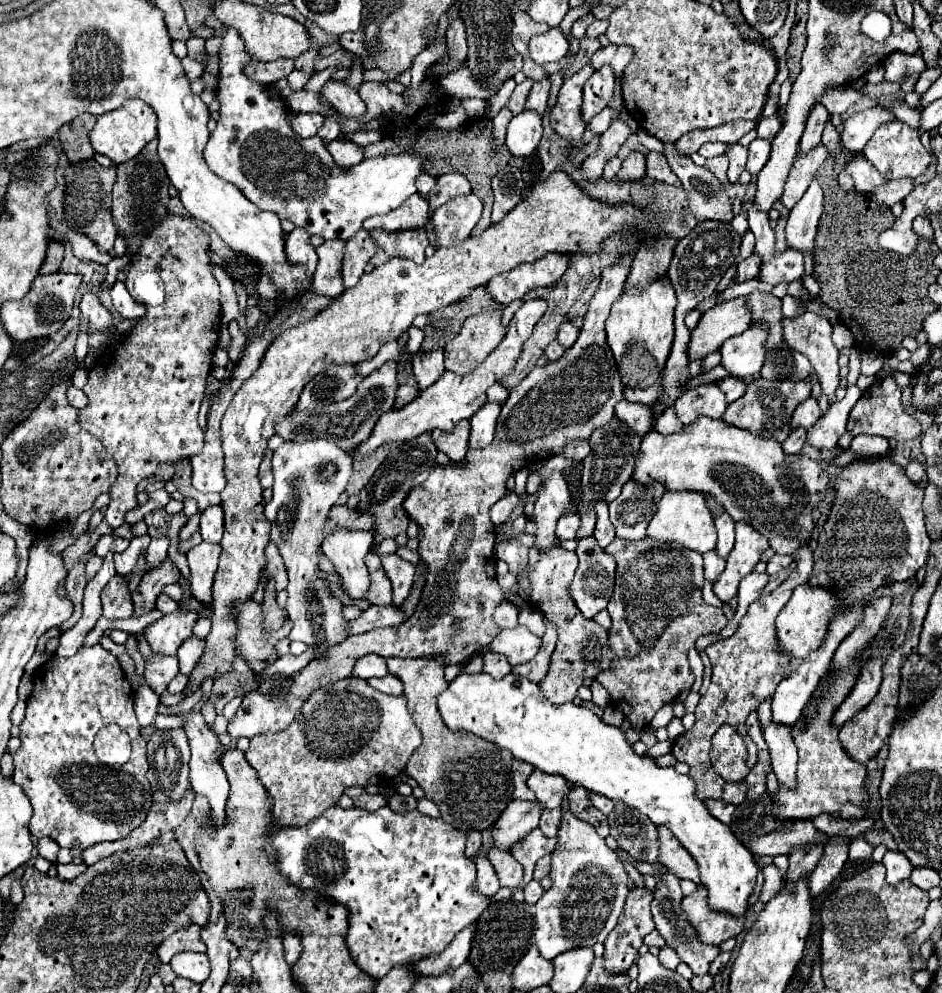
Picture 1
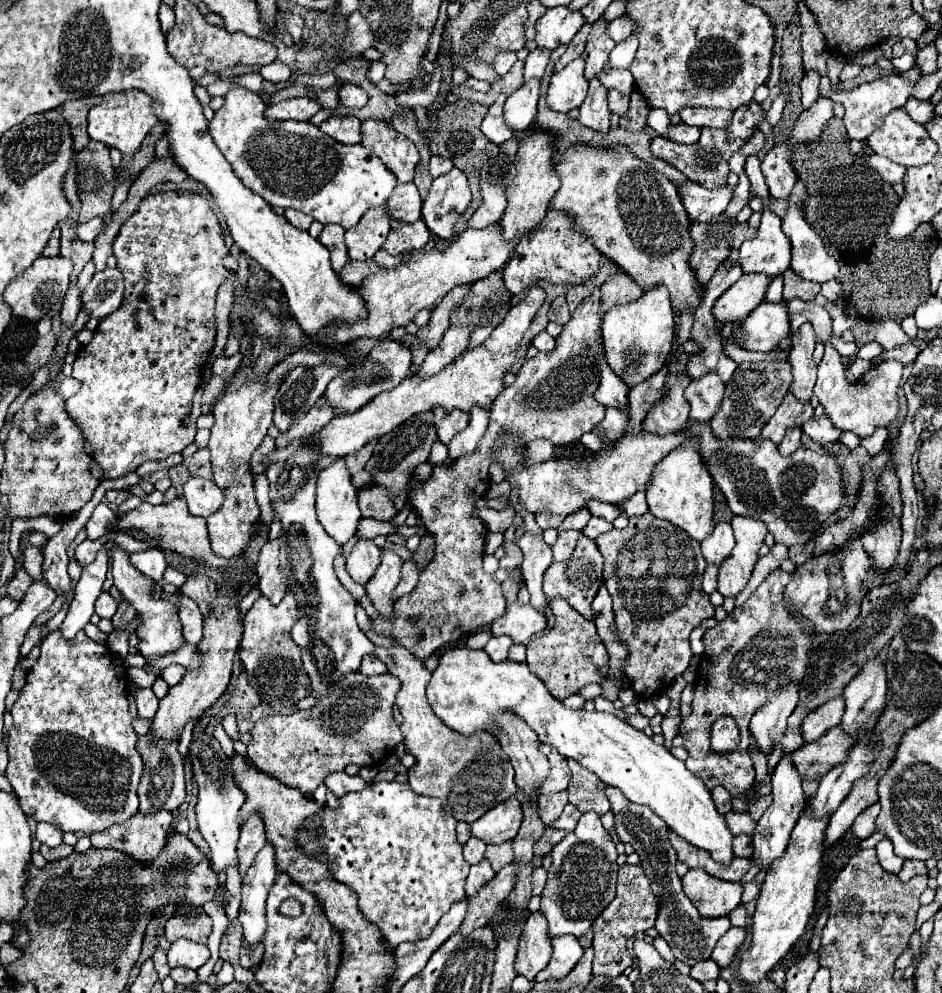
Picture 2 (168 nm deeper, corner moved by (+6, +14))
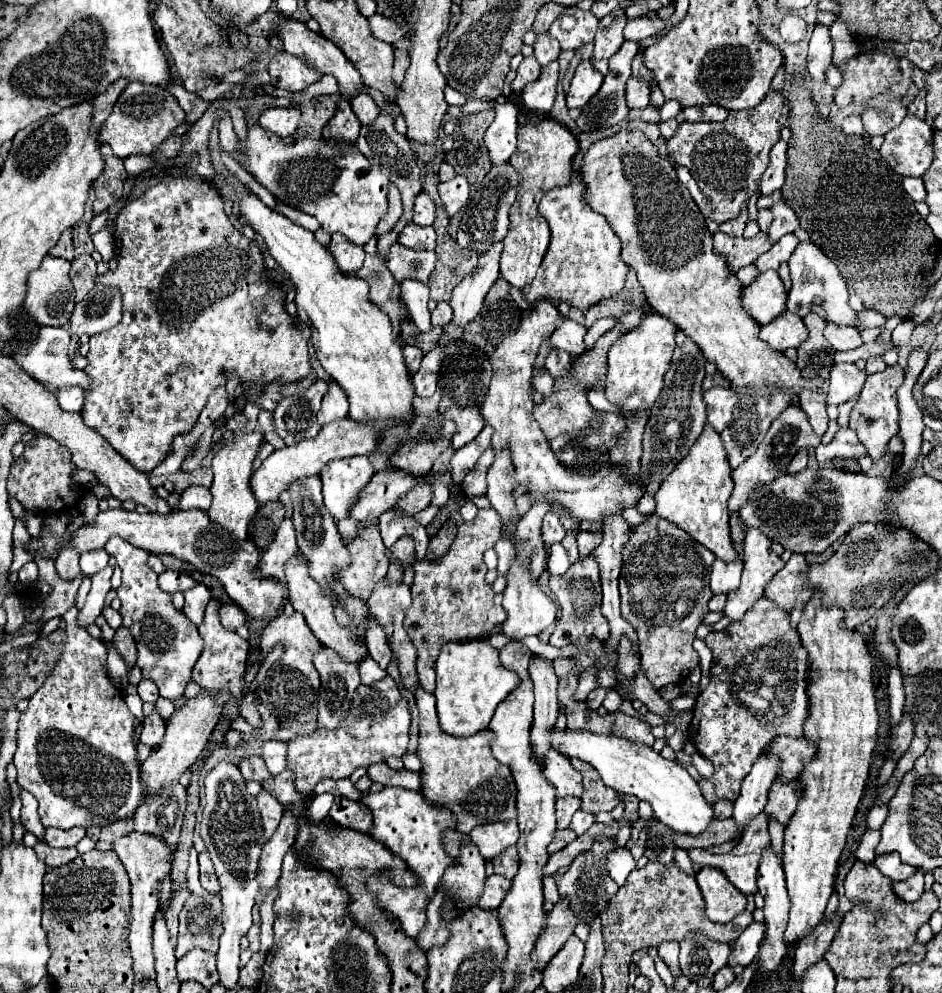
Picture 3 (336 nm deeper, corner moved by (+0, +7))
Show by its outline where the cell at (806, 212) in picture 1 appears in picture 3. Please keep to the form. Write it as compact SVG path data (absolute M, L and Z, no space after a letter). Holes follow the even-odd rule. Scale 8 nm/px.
M802 242L796 248L794 256L790 256L788 264L790 264L790 276L792 276L792 290L788 292L790 312L804 318L812 312L814 302L820 300L820 306L826 312L826 322L832 322L838 326L858 326L858 314L848 306L848 290L846 290L844 278L840 276L836 264L816 244Z

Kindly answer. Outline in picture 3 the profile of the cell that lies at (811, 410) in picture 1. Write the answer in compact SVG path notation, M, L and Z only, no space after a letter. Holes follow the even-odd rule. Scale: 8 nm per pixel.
M788 406L770 426L768 434L764 436L762 444L758 446L756 454L752 454L748 460L744 460L734 472L732 472L732 478L734 478L734 492L728 500L728 508L730 508L730 514L738 514L740 508L748 502L748 496L752 490L756 490L758 486L764 486L764 484L770 484L774 482L782 472L786 472L790 460L796 456L798 450L802 448L816 448L820 444L820 438L814 436L814 430L810 428L810 422L808 422L808 416L798 408L798 406Z

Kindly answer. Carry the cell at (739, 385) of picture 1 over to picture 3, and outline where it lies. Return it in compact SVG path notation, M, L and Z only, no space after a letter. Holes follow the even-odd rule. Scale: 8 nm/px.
M712 374L712 376L706 376L704 378L704 384L702 384L702 388L704 390L708 390L708 388L714 388L714 386L722 386L722 388L730 388L730 382L722 376L722 374Z

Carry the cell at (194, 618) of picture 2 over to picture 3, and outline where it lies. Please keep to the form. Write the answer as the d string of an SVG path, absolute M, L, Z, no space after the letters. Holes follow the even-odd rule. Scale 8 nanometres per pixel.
M198 584L194 588L190 588L188 592L184 592L186 596L186 604L182 608L182 612L198 626L202 622L202 616L204 616L204 608L208 606L208 602L212 600L210 596L210 590L204 586L204 584Z

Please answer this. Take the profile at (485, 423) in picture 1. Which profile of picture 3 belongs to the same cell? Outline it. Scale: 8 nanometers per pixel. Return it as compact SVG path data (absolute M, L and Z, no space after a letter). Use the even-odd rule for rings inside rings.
M486 424L484 430L466 446L462 446L460 450L456 450L454 460L452 460L452 480L456 484L462 484L464 476L476 466L476 460L480 458L480 454L490 446L490 438L492 438L492 428Z

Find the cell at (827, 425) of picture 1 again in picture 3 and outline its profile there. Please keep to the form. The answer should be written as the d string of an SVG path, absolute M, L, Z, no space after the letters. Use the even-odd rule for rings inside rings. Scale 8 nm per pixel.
M840 428L830 444L820 444L816 448L816 460L820 468L834 458L852 458L858 460L866 456L866 446L858 440L852 428Z

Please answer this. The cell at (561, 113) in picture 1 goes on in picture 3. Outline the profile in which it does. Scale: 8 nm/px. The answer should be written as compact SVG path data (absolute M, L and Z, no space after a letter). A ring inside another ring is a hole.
M590 60L580 62L580 66L576 68L576 74L570 82L570 90L566 94L568 108L582 108L600 90L602 80L604 80L604 76L598 70L594 70Z

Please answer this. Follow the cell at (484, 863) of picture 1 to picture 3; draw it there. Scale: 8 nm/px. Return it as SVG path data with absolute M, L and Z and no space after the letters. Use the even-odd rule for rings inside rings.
M492 874L486 878L486 886L484 886L484 892L478 900L478 906L484 908L484 910L492 910L492 908L498 908L498 904L502 904L506 892L510 888L510 880L504 878L504 876L498 876L498 874Z

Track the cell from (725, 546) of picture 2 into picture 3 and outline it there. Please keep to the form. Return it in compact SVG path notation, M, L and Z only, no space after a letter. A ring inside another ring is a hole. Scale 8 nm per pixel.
M722 560L714 562L714 568L710 572L710 588L712 594L730 594L738 590L740 586L740 574L742 574L742 560L734 560L734 564L724 564Z

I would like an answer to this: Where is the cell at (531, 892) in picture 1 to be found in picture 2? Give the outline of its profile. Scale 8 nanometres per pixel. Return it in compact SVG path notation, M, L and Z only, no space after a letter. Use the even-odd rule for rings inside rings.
M536 867L532 873L532 893L540 895L544 885L546 885L546 871L542 867Z

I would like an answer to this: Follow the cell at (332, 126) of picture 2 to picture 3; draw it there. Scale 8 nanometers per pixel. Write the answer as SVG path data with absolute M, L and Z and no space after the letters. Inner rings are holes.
M340 98L338 100L338 110L334 114L334 118L330 118L330 122L324 126L322 136L326 140L348 140L348 142L356 142L360 132L360 122L356 118L356 114L352 112L350 100L348 98Z

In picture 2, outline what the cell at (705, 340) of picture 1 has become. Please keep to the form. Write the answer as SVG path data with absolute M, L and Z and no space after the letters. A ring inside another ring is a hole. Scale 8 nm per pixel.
M744 273L714 303L712 307L714 319L718 323L726 323L726 321L738 321L740 317L748 317L748 313L752 313L754 307L764 301L768 283L770 277L764 277L764 273L756 273L756 275Z

